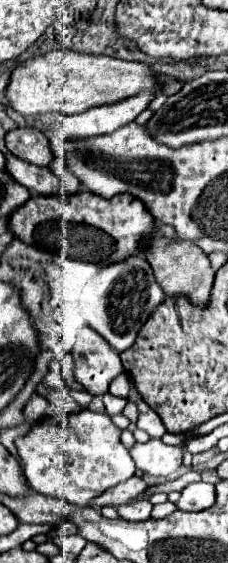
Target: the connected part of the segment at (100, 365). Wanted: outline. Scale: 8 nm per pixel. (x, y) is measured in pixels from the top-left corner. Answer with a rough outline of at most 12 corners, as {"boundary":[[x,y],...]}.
{"boundary":[[86,328],[76,344],[76,382],[106,394],[124,372],[118,352]]}

